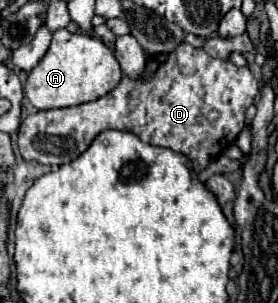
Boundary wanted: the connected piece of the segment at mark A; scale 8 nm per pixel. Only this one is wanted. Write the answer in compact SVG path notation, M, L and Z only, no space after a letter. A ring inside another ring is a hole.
M59 29L53 33L49 51L27 77L27 99L39 111L75 107L107 95L117 87L121 77L123 71L119 61L101 39L87 33L69 33L67 29Z

